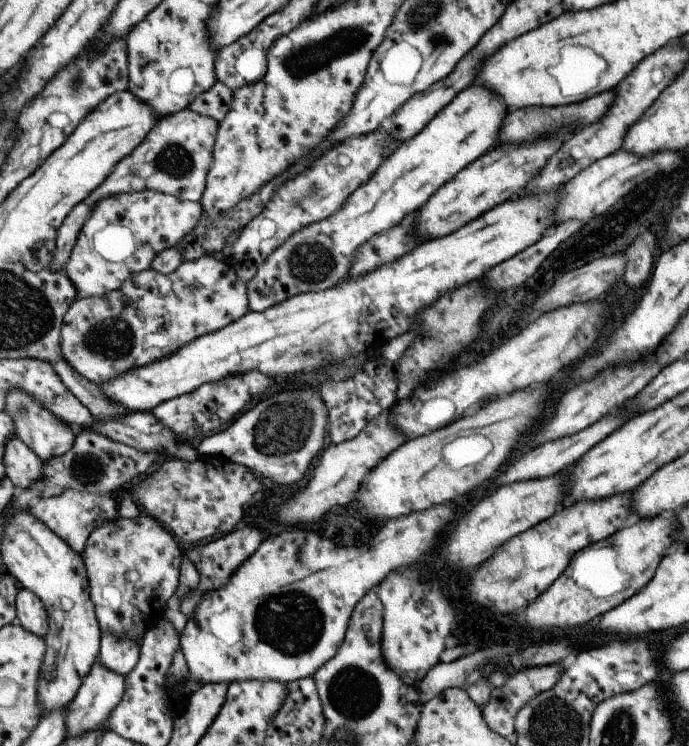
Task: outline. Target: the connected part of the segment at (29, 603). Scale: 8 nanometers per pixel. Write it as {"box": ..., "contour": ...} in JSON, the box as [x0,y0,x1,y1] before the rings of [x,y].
{"box":[14,588,47,637],"contour":[[[19,588],[14,599],[16,623],[29,633],[43,637],[47,631],[47,616],[39,598],[26,589]]]}

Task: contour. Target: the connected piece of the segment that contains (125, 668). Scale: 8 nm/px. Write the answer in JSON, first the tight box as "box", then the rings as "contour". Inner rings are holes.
{"box":[96,633,139,676],"contour":[[[101,633],[96,663],[107,671],[125,676],[138,660],[139,639],[115,637],[113,634]]]}

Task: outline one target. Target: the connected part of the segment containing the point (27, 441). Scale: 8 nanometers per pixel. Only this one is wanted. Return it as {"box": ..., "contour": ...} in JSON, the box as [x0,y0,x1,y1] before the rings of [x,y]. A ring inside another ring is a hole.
{"box":[3,389,75,463],"contour":[[[12,389],[7,392],[4,406],[3,411],[11,416],[18,440],[21,440],[42,463],[49,461],[52,457],[61,457],[71,449],[75,436],[73,428],[53,417],[30,396],[27,397],[19,390]]]}

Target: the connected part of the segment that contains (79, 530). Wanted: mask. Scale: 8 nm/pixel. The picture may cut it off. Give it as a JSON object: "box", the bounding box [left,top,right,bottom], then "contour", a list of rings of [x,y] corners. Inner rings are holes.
{"box":[28,489,117,553],"contour":[[[66,489],[58,496],[41,497],[39,502],[29,508],[28,512],[53,532],[68,548],[75,553],[81,553],[85,542],[93,530],[106,521],[117,518],[117,498],[111,495],[95,495]]]}

